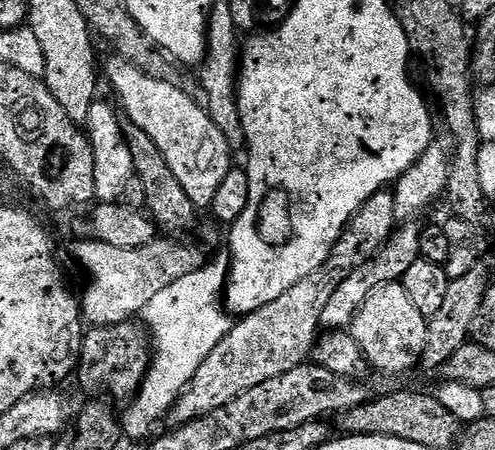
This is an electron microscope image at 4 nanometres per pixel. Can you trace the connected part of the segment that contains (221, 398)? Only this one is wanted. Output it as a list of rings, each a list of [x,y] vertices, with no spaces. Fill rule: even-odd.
[[[390,190],[378,191],[347,222],[343,236],[321,269],[297,281],[297,285],[281,293],[277,301],[269,301],[269,305],[242,316],[221,345],[217,345],[217,349],[213,349],[213,353],[201,361],[201,369],[197,369],[193,381],[189,381],[179,396],[166,422],[176,428],[197,417],[205,417],[205,413],[213,413],[213,409],[221,409],[221,405],[237,401],[241,393],[249,393],[249,389],[257,389],[257,385],[273,381],[273,377],[281,377],[281,373],[289,373],[289,369],[297,369],[302,363],[308,362],[321,331],[321,313],[325,313],[325,305],[329,305],[329,297],[333,297],[337,285],[341,285],[349,273],[365,265],[365,261],[372,259],[395,234],[397,220],[394,203],[395,197]]]

